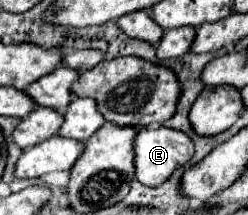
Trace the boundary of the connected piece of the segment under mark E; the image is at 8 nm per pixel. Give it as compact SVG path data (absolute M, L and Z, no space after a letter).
M165 126L143 128L135 140L135 178L145 186L161 186L177 168L183 168L193 158L193 154L195 144L185 132Z

